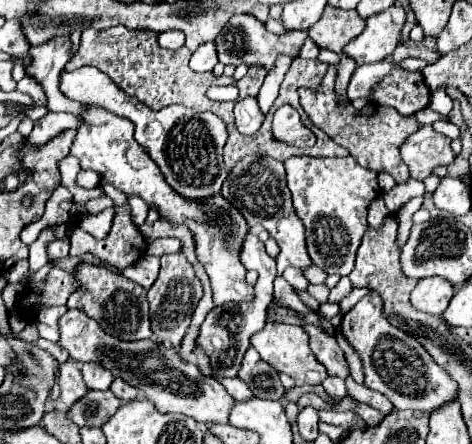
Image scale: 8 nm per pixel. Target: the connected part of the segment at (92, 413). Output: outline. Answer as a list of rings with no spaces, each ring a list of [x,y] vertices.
[[[88,390],[86,396],[82,396],[82,400],[78,400],[78,404],[66,412],[66,416],[70,416],[70,420],[78,426],[102,426],[122,404],[124,402],[118,400],[110,390]]]

